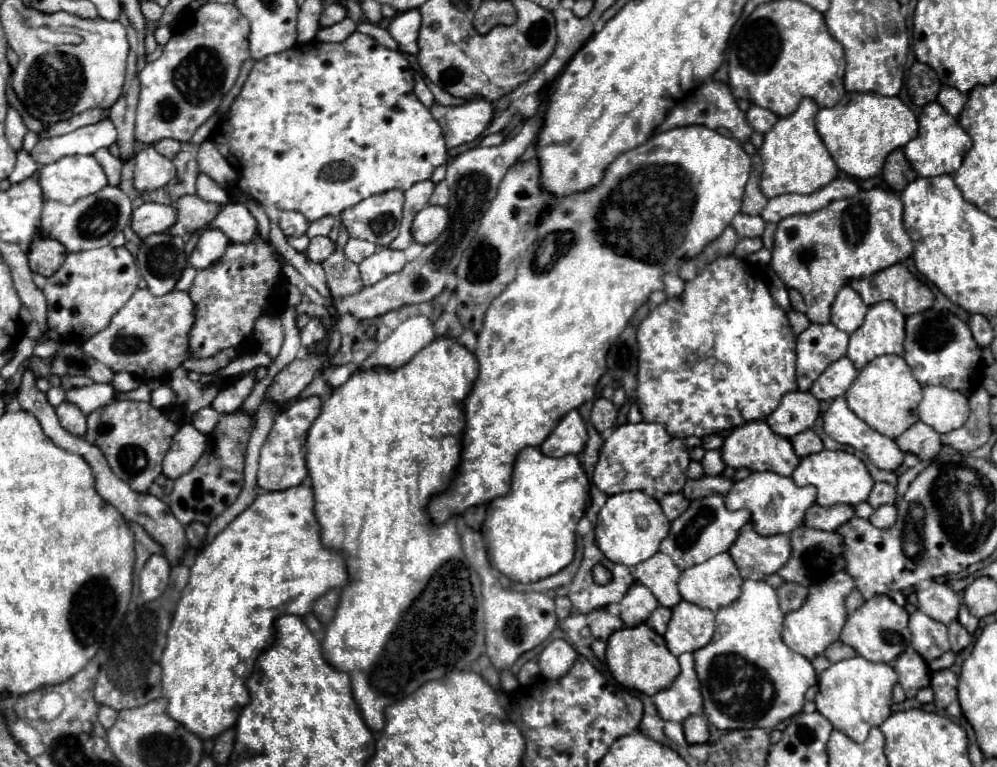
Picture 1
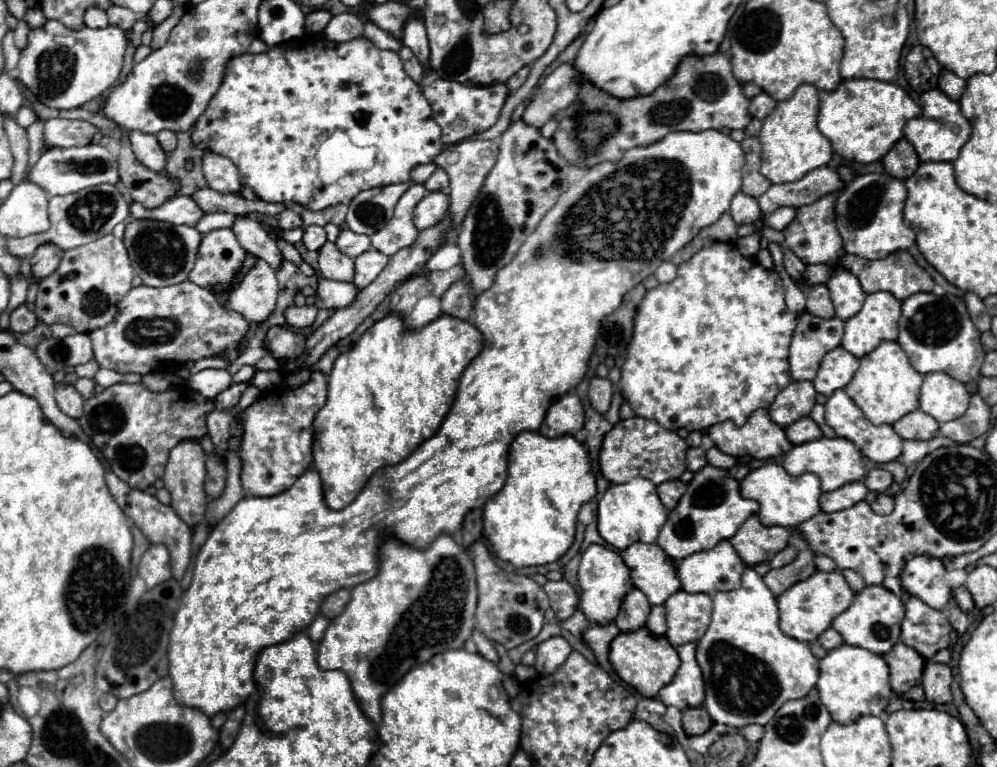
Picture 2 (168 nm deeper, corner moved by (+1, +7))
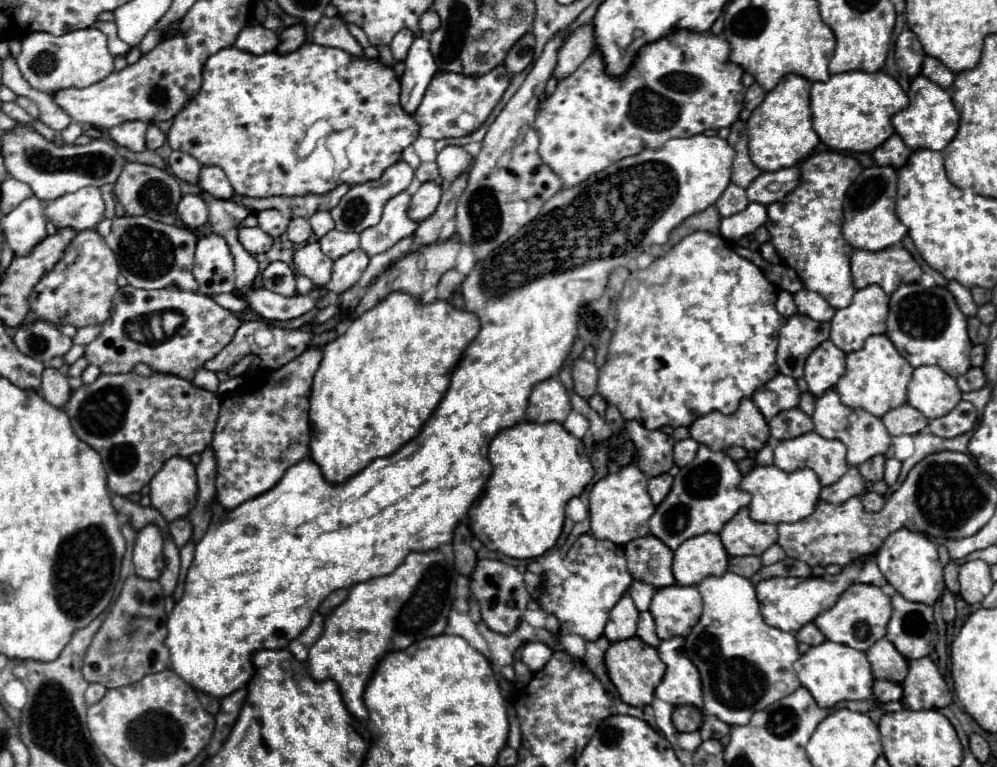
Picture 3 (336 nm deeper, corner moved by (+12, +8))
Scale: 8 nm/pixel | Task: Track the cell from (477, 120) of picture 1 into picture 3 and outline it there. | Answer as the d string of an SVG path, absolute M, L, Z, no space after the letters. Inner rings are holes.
M504 64L496 66L494 70L482 76L438 72L432 78L422 104L414 114L414 120L420 126L420 136L440 140L440 138L458 138L472 133L490 116L490 112L500 102L508 86L510 86L510 72L506 70Z

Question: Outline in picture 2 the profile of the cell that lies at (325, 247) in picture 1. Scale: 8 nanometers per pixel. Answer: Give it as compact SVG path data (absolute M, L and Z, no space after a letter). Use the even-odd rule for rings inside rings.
M309 225L309 227L305 227L303 245L305 245L309 251L319 251L325 243L327 243L327 235L325 235L325 229L323 229L323 227L319 227L319 225Z

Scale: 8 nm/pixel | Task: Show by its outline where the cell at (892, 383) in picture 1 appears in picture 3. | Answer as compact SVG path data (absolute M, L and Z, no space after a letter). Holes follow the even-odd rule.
M886 334L870 336L862 350L850 352L846 356L846 374L838 380L836 392L846 406L862 408L874 416L884 416L888 410L906 402L906 386L912 378L912 370L914 368L908 364L908 360L904 360L904 356L900 356Z

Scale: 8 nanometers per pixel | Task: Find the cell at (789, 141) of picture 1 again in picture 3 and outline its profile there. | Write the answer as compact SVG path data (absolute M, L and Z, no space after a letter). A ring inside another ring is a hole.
M784 76L774 90L770 90L764 102L752 110L752 116L746 122L748 138L750 138L750 156L752 162L764 170L774 172L776 168L788 168L800 164L812 150L818 146L820 138L812 128L812 112L810 112L810 88L812 82L798 76Z

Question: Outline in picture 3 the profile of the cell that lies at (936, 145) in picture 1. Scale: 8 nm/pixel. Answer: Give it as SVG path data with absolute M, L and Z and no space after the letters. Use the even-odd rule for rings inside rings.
M918 74L910 82L908 98L910 98L908 108L904 108L892 116L892 126L896 128L896 134L900 134L904 144L908 144L908 148L912 148L912 150L918 150L918 148L944 150L946 144L958 132L958 110L950 98L950 94L944 88L940 88L938 84L934 84L932 80L928 80L926 76Z

